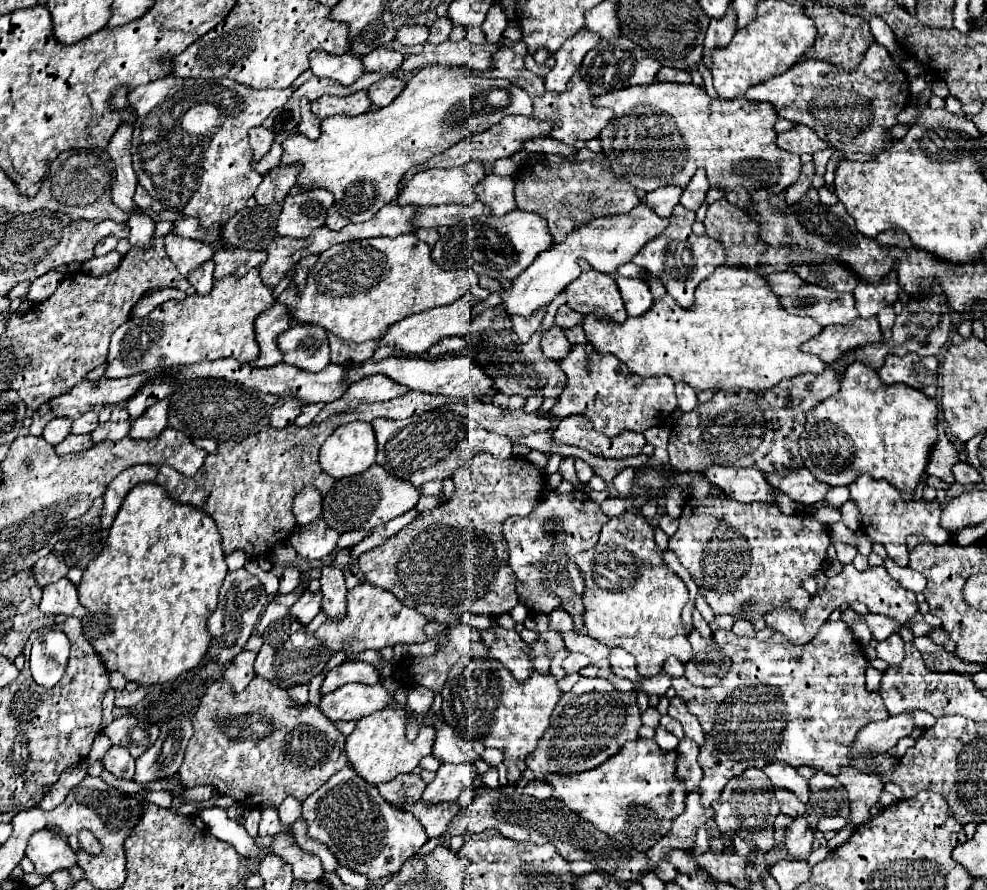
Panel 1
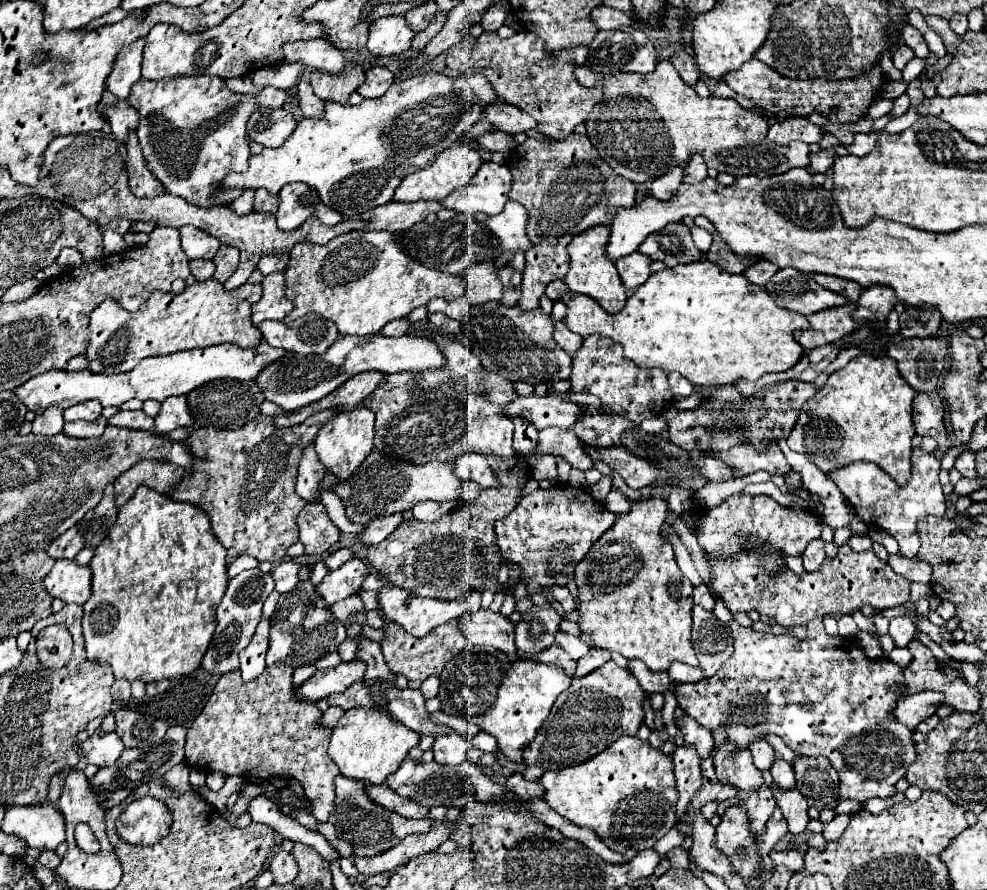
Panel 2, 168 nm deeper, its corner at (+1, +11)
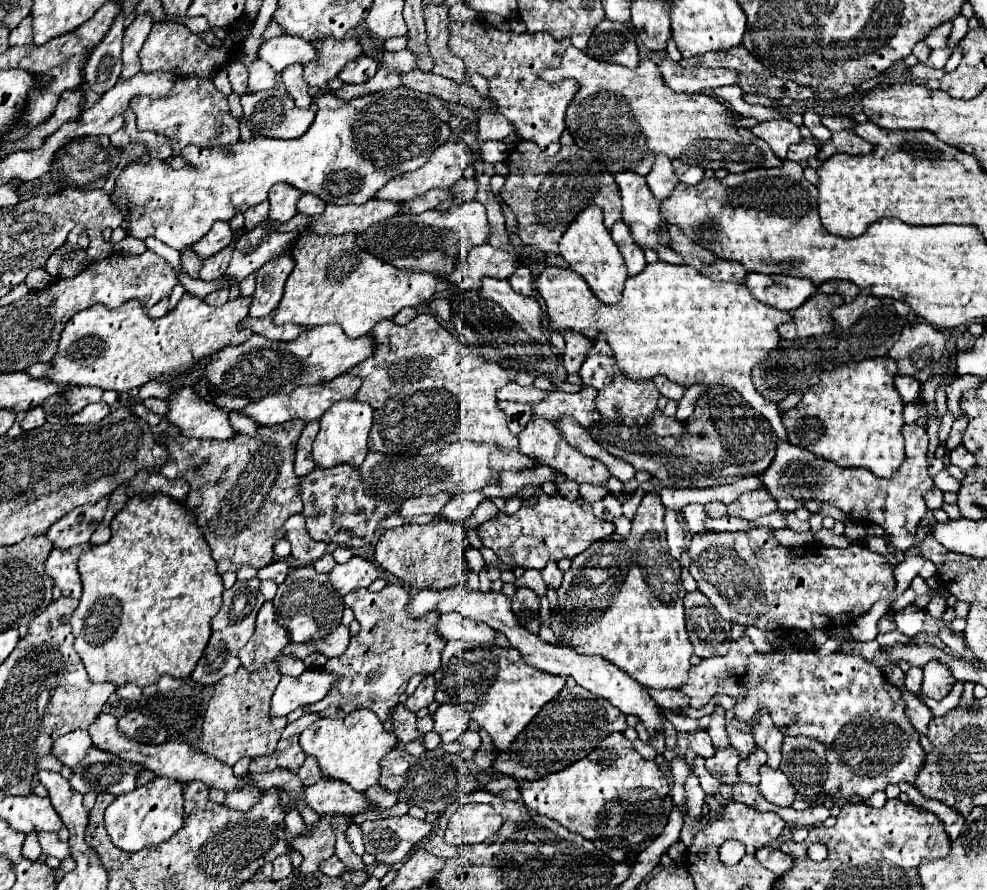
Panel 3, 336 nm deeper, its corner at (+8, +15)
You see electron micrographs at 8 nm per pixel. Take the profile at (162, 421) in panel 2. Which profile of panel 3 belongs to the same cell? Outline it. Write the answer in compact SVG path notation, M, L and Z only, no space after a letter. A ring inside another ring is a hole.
M192 387L174 391L174 397L166 399L166 419L180 429L184 437L198 439L230 439L236 431L228 423L228 415L216 409L212 403L200 399Z

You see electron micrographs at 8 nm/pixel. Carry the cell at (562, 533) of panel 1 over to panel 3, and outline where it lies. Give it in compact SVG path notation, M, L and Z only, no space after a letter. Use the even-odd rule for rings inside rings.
M540 491L528 503L524 503L516 513L508 515L500 511L494 519L478 527L478 537L482 545L492 549L502 563L506 563L508 567L538 569L538 571L542 571L548 561L574 559L594 541L604 539L610 533L614 533L612 521L594 517L594 513L584 511L576 501L570 501L560 493L546 495L544 491Z

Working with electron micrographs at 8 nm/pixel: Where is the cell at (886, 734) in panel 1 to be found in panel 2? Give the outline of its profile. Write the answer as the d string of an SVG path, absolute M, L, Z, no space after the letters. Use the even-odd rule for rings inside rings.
M921 691L907 695L905 699L899 699L895 717L899 723L915 729L923 719L937 713L937 709L943 705L943 699L945 697L939 691Z

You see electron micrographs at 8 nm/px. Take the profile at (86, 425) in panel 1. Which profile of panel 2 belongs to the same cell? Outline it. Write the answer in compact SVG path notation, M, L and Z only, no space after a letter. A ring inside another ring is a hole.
M81 401L69 409L63 411L65 421L77 421L77 419L87 419L87 421L95 421L101 415L101 403L99 401Z

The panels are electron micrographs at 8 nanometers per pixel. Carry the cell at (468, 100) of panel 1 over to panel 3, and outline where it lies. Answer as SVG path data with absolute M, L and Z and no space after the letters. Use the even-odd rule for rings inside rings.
M398 87L398 89L390 89L390 91L378 91L378 93L372 93L372 95L364 95L364 97L350 99L350 101L342 101L342 99L334 97L332 93L324 93L324 95L318 97L318 101L316 101L316 109L318 109L318 111L316 111L316 117L314 117L314 125L310 125L310 131L306 131L306 133L304 133L302 137L298 137L298 139L288 139L288 141L284 141L284 139L270 139L270 137L252 137L250 141L238 141L238 143L232 147L232 151L234 151L232 157L228 157L228 153L224 153L224 151L218 149L218 147L216 147L216 149L198 149L198 147L194 147L194 145L188 145L186 149L180 151L180 155L182 155L182 159L190 161L190 165L186 165L186 167L182 167L182 169L172 169L172 167L168 167L166 161L160 161L160 159L150 159L148 163L132 163L132 165L128 165L128 167L120 173L120 177L118 177L118 181L116 181L116 191L114 191L114 195L112 195L112 201L116 201L116 207L118 207L122 213L124 213L126 209L130 211L128 223L122 223L122 227L128 227L128 233L130 233L132 237L144 239L144 237L152 235L152 237L164 241L166 245L170 245L172 249L190 247L190 245L194 245L202 235L208 233L208 229L212 227L214 221L228 221L228 219L232 219L236 213L244 213L248 207L252 207L252 205L256 205L256 203L262 203L262 201L268 197L270 187L276 185L276 183L280 183L280 181L284 181L284 183L288 183L288 185L300 189L302 193L318 195L318 197L322 197L322 201L332 203L332 205L366 203L366 201L370 201L392 177L396 177L396 175L400 175L400 173L406 173L406 171L418 169L418 167L434 153L434 149L438 149L442 143L446 143L446 141L450 139L450 133L452 133L450 123L448 123L450 117L452 117L452 109L448 107L448 103L444 103L440 97L434 97L434 95L430 95L430 93L414 93L414 89L406 89L406 87Z

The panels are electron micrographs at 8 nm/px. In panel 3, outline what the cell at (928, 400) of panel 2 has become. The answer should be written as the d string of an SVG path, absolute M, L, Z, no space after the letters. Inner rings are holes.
M898 375L896 381L894 381L894 385L896 385L896 389L898 389L898 393L900 393L900 397L902 397L902 401L904 401L906 405L916 405L916 403L918 403L922 385L920 385L916 379L900 377L900 375Z

